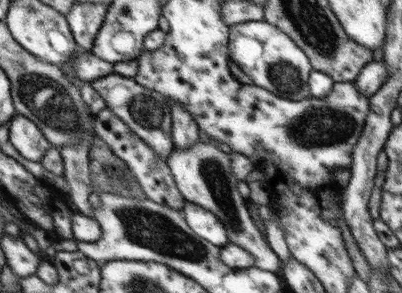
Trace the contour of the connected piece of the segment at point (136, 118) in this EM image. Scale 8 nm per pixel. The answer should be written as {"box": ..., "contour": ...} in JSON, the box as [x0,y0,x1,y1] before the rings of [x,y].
{"box":[90,74,175,161],"contour":[[[111,74],[90,82],[93,89],[99,93],[107,104],[107,108],[125,122],[135,135],[139,136],[145,145],[149,145],[164,161],[175,148],[172,139],[172,114],[171,107],[165,96],[141,86],[135,79]]]}

